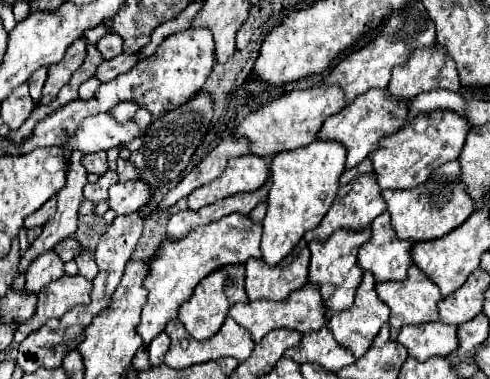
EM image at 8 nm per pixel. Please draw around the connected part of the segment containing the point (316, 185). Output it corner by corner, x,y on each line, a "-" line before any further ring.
314,140
304,148
296,148
292,152
284,150
272,158
272,186
266,202
268,212
262,222
264,234
260,242
262,260
268,266
282,262
304,236
304,232
320,224
338,192
338,178
344,172
344,158
344,146
334,140

